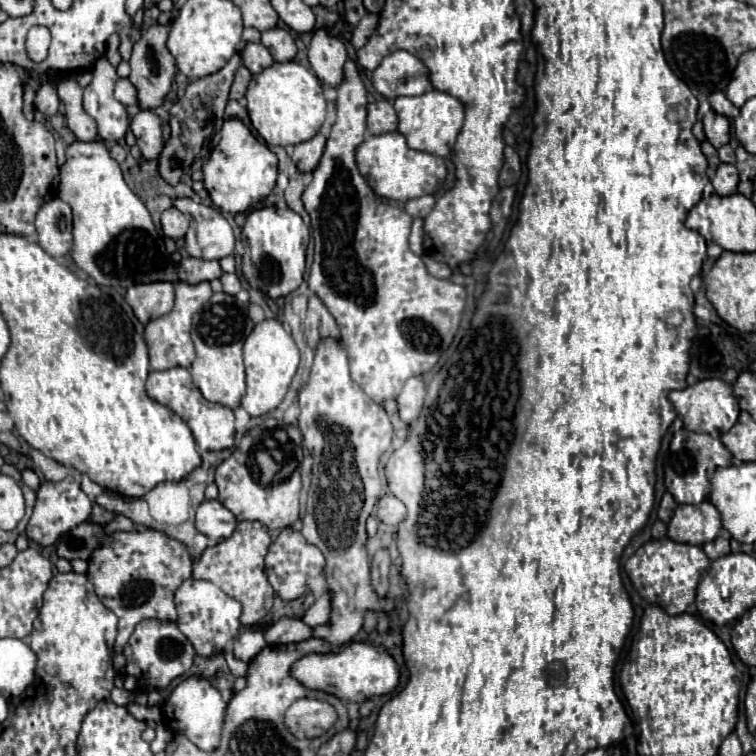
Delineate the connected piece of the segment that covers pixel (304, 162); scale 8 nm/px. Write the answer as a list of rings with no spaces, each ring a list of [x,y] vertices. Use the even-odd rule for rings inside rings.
[[[322,133],[314,135],[310,141],[304,141],[304,143],[298,143],[294,147],[294,163],[300,171],[314,171],[314,167],[318,165],[320,157],[322,157],[322,151],[324,151],[324,143],[326,143],[326,137]]]

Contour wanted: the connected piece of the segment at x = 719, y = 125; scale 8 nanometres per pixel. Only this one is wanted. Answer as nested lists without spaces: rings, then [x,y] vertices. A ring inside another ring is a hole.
[[[708,111],[702,121],[704,121],[706,139],[708,139],[716,149],[728,143],[728,139],[730,139],[730,121],[728,121],[724,115],[718,115],[718,113],[714,113],[714,111]]]

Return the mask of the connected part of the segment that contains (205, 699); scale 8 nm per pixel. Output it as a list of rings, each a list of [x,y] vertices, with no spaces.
[[[200,677],[184,679],[172,691],[172,695],[166,699],[162,711],[166,713],[166,723],[172,727],[172,731],[182,733],[202,751],[214,751],[220,745],[220,733],[222,733],[222,725],[224,725],[226,703],[222,701],[220,693],[208,681],[204,681]]]

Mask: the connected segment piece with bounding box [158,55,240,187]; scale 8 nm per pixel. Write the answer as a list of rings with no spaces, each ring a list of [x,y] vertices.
[[[234,55],[218,73],[196,79],[188,85],[186,95],[178,99],[170,109],[170,139],[164,143],[164,149],[158,157],[158,173],[160,177],[176,187],[186,169],[190,169],[192,161],[200,153],[206,137],[210,137],[218,125],[224,121],[224,107],[228,103],[228,91],[234,79],[234,71],[240,67],[240,55]]]

